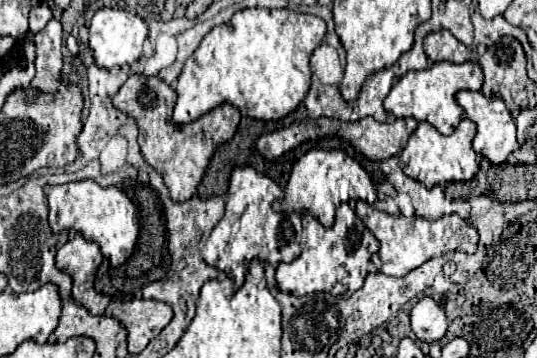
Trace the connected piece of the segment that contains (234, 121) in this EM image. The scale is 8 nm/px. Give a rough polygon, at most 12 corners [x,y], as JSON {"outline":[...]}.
{"outline":[[131,75],[113,103],[137,121],[143,157],[171,199],[197,191],[213,151],[235,135],[223,103],[171,121],[175,91]]}

